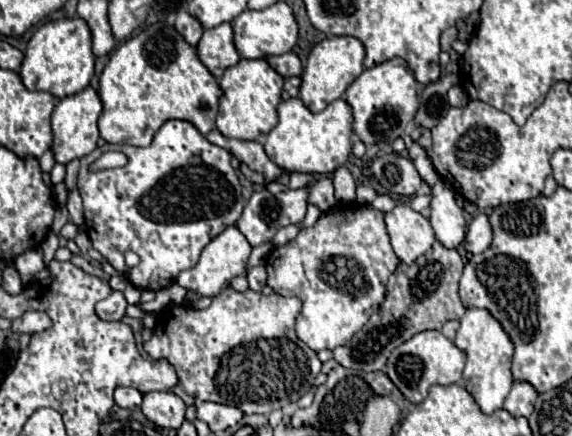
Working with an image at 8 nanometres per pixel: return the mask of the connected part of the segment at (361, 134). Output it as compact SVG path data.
M391 59L365 69L347 89L345 99L353 111L353 133L367 145L391 143L401 137L409 123L413 123L419 101L417 101L417 81L409 71L407 63L401 59Z

